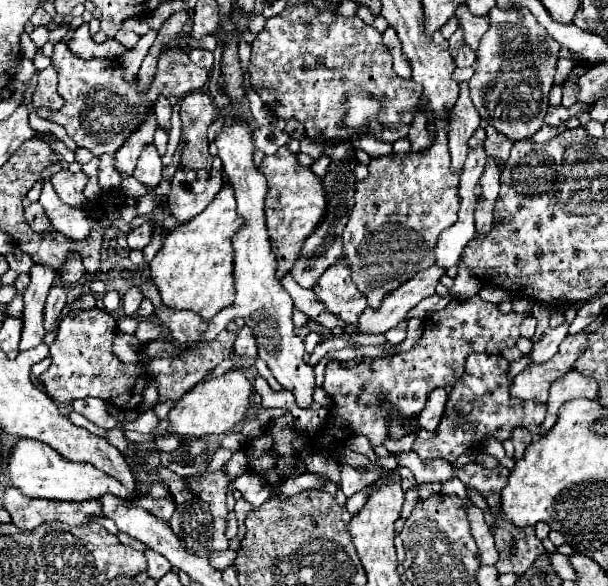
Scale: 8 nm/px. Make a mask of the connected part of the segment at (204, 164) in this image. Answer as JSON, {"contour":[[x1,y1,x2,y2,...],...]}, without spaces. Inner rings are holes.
{"contour":[[195,92,181,100,183,136,187,138,187,146,183,150,183,164,193,166,195,170,211,170,213,158,209,154,207,128,213,120,217,120,217,116,219,110,205,92]]}

